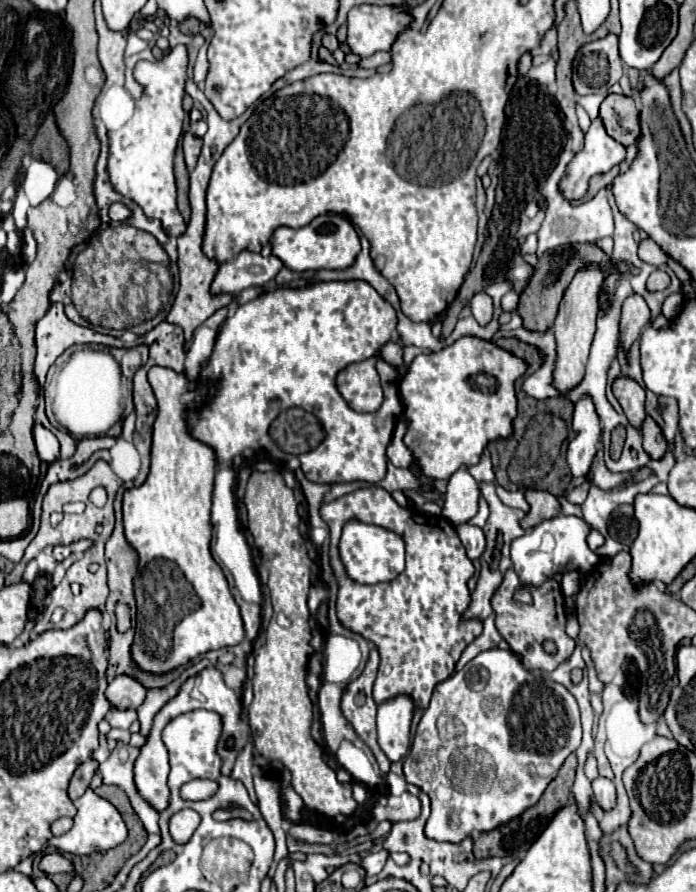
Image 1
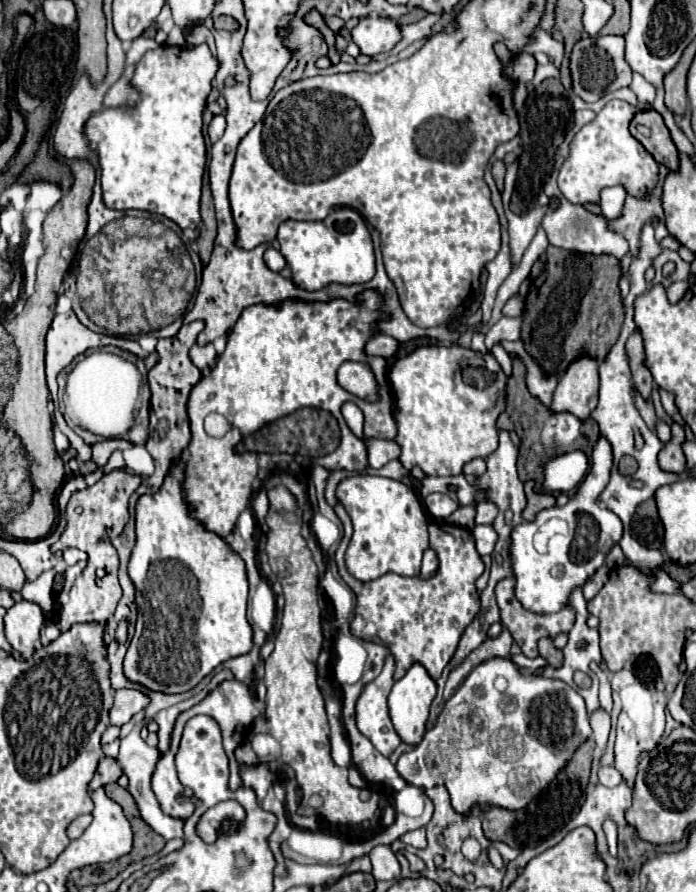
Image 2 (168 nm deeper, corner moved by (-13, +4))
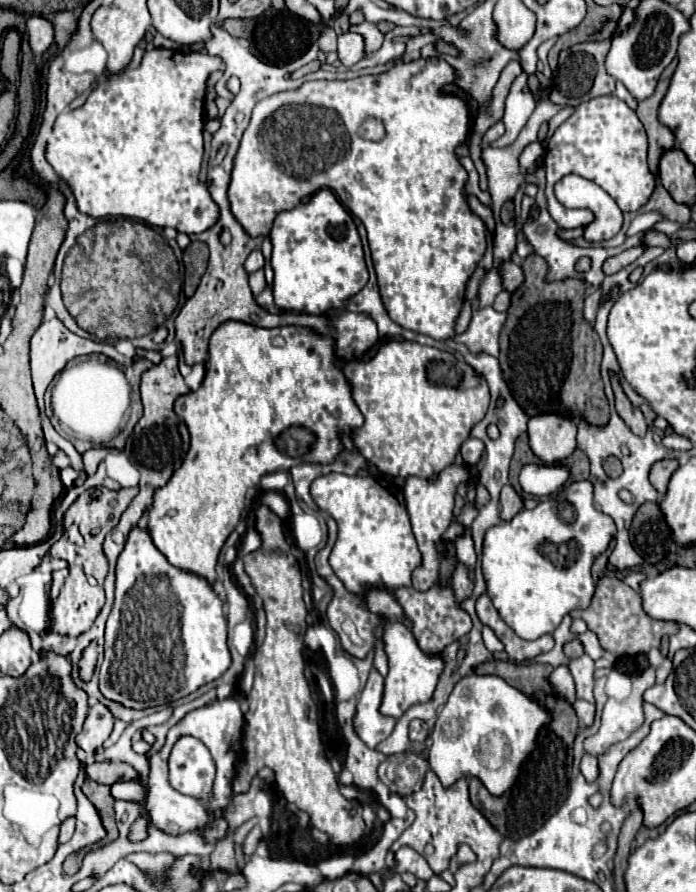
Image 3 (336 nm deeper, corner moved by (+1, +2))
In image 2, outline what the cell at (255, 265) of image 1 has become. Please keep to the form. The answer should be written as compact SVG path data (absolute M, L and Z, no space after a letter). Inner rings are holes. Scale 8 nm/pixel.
M269 247L269 249L265 251L263 259L265 259L267 267L269 267L271 271L275 271L275 273L279 273L281 269L285 269L285 265L287 265L287 261L283 259L283 255L281 255L277 249L273 249L273 247Z

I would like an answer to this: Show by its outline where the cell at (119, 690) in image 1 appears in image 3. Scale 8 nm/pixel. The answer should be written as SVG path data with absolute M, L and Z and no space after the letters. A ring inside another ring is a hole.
M95 703L89 709L89 715L83 723L83 731L77 735L77 747L87 753L93 753L111 735L111 729L113 729L113 715L109 713L107 707Z

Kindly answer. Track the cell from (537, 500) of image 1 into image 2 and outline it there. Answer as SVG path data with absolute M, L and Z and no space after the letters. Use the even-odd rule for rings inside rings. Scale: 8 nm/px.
M527 481L525 483L525 495L527 495L527 507L523 511L523 519L531 521L535 519L535 515L543 509L549 509L555 505L555 497L551 493L539 493L535 489L535 481Z

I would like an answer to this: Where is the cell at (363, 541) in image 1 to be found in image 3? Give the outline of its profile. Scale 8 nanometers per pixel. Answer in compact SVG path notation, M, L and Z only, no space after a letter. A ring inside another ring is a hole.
M329 473L329 475L321 475L321 477L317 477L317 481L313 481L311 497L319 509L327 511L337 521L337 527L339 527L339 537L337 537L337 543L335 543L331 557L329 557L329 563L331 563L335 575L343 581L343 585L349 593L363 593L365 607L371 613L379 615L385 625L381 639L383 639L383 649L389 659L389 675L385 677L385 693L383 693L381 713L399 719L411 705L429 701L429 697L435 691L441 669L445 667L441 653L427 655L425 651L421 651L421 647L417 645L417 639L411 633L411 627L407 627L407 623L405 623L401 605L393 597L395 589L411 585L411 573L421 565L421 551L419 551L417 541L411 531L403 491L391 481L375 479L369 475L365 475L365 477L353 475L351 477L351 475L341 475L341 473Z

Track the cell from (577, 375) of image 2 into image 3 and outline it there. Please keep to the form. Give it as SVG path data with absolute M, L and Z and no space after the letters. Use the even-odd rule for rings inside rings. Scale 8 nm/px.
M539 415L529 419L529 447L547 465L563 463L575 451L577 423L561 415Z

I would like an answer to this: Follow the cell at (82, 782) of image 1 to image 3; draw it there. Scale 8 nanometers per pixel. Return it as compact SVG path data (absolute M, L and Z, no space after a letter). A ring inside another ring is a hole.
M111 761L91 763L85 767L85 771L87 771L89 779L93 779L95 783L103 783L103 785L113 785L117 781L135 781L137 779L137 771L129 763L111 763Z

